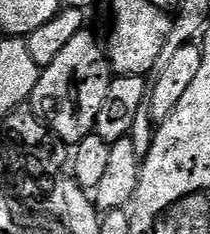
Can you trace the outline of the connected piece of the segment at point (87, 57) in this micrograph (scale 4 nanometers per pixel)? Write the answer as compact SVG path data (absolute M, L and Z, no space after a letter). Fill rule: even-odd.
M86 29L75 33L59 53L55 61L41 68L41 75L31 96L31 104L38 116L51 128L52 134L62 144L76 145L83 137L94 134L99 105L109 88L111 68L104 46L97 44L97 39Z

